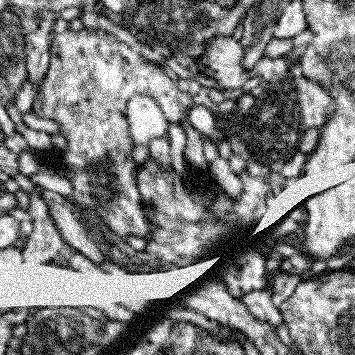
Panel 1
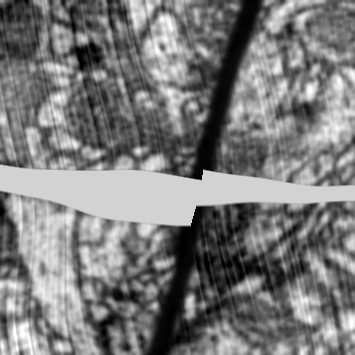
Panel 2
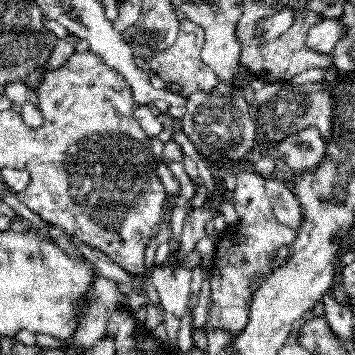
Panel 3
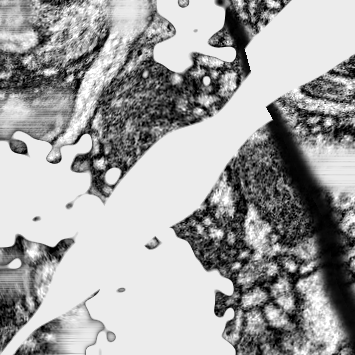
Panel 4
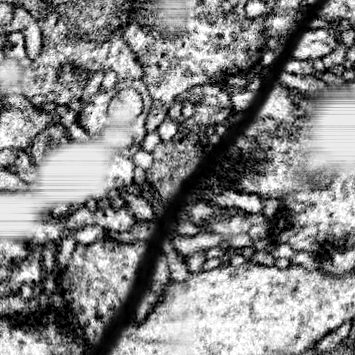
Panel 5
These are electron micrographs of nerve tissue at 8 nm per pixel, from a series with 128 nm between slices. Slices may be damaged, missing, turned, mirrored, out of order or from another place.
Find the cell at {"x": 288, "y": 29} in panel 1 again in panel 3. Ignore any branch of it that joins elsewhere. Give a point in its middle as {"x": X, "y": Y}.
{"x": 323, "y": 36}

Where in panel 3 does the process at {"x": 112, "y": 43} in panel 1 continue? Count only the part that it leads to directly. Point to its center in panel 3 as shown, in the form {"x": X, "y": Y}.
{"x": 93, "y": 171}

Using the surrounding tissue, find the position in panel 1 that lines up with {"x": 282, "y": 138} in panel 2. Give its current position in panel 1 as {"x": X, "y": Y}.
{"x": 54, "y": 154}

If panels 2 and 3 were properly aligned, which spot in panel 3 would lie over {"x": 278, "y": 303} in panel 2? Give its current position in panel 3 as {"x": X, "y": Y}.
{"x": 63, "y": 289}

